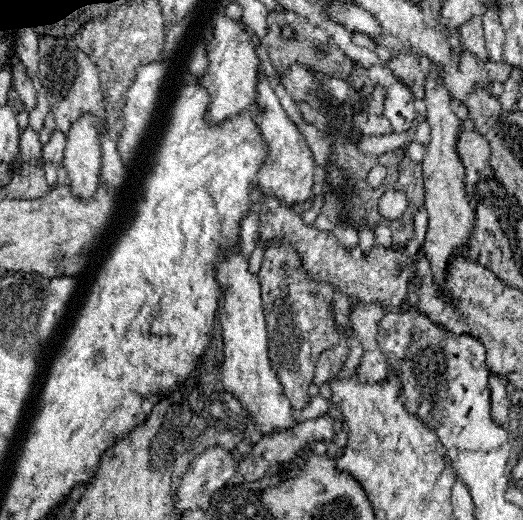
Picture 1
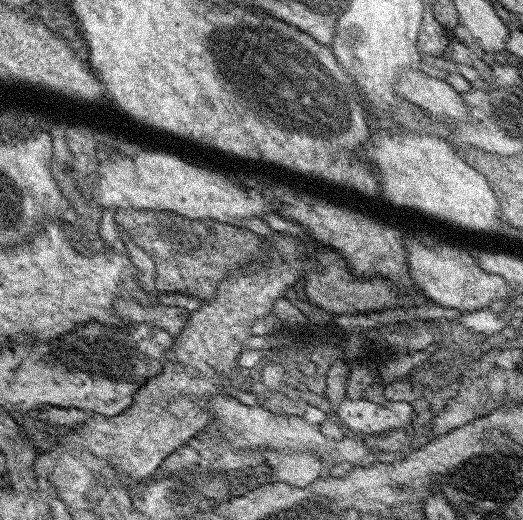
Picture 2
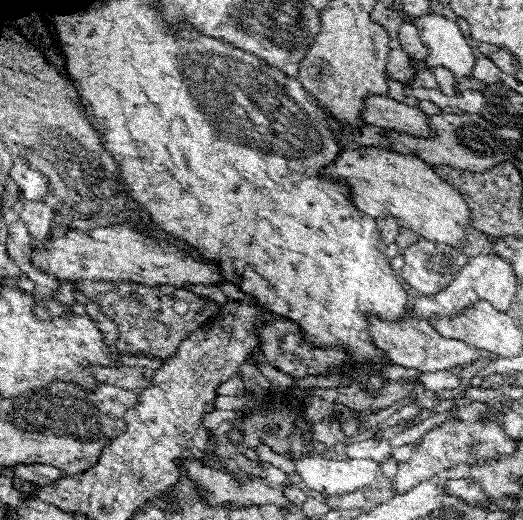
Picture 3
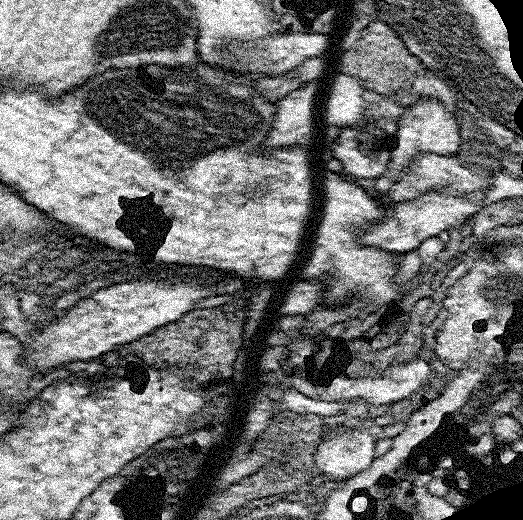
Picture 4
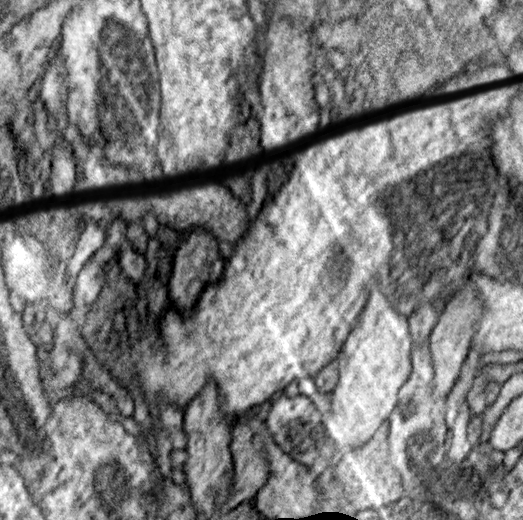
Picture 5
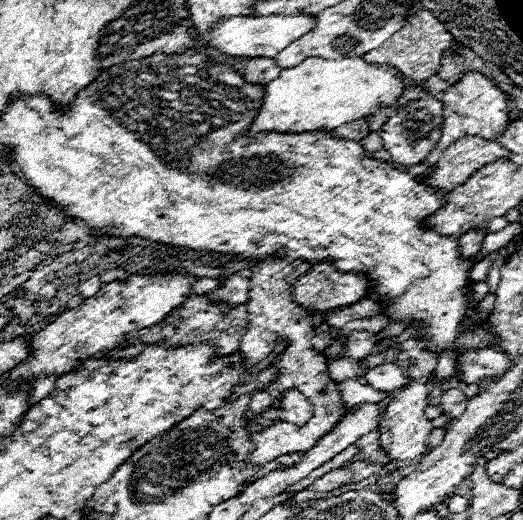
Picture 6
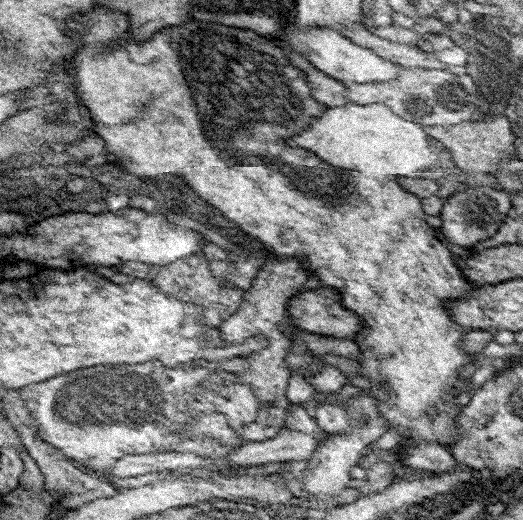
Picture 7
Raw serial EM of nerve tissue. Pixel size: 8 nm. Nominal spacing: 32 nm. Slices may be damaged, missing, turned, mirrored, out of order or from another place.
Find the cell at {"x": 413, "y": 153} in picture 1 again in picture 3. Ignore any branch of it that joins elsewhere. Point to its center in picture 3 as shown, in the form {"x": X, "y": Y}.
{"x": 273, "y": 476}

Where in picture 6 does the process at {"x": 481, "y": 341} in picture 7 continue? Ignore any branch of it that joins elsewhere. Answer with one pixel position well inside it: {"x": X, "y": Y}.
{"x": 471, "y": 243}

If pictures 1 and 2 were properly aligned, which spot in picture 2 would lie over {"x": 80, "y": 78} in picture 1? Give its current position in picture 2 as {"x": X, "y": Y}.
{"x": 507, "y": 136}

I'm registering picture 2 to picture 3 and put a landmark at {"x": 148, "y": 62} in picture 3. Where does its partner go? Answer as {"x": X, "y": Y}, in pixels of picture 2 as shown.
{"x": 175, "y": 44}

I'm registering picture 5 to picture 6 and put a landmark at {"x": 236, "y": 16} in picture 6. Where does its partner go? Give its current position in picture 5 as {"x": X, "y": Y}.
{"x": 482, "y": 321}

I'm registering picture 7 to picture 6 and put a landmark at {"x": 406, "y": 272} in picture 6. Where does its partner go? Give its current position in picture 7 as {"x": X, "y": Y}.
{"x": 402, "y": 337}

